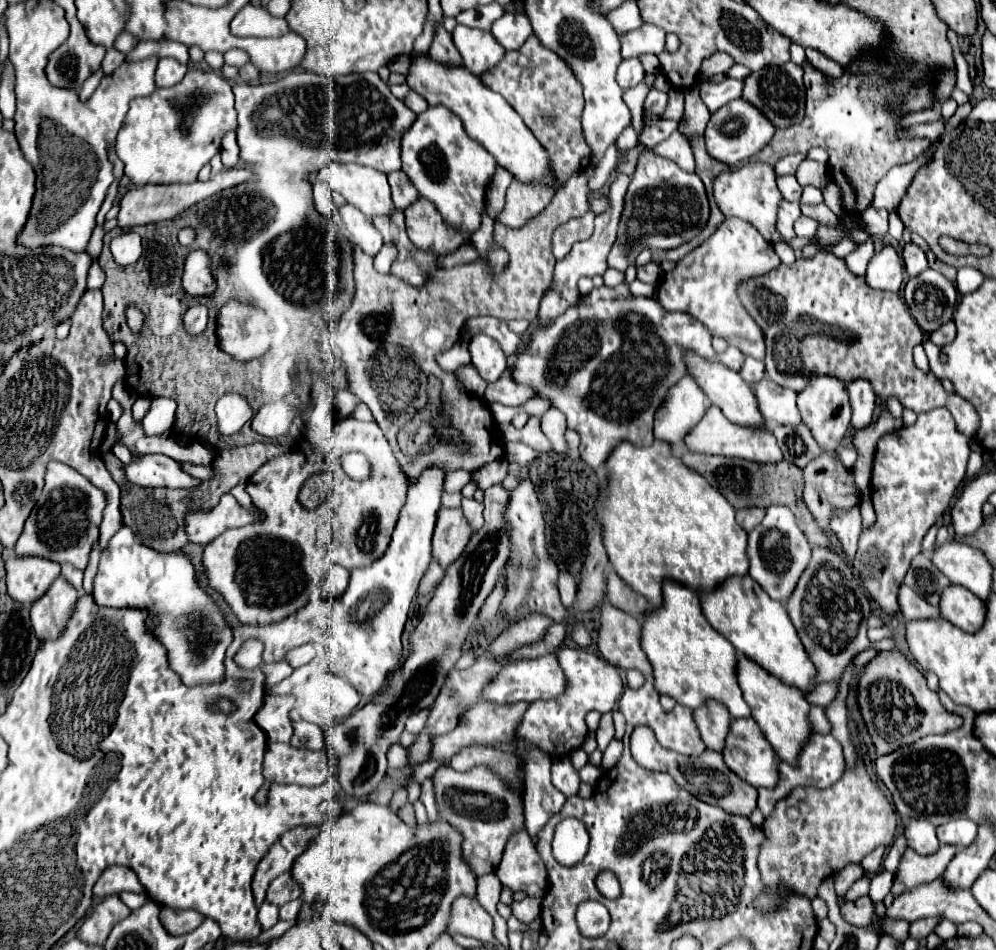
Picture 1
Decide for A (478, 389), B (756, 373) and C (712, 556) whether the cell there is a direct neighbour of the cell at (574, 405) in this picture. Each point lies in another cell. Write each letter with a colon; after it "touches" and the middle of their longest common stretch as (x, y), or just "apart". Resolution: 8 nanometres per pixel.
A: apart
B: touches (742, 363)
C: touches (630, 444)

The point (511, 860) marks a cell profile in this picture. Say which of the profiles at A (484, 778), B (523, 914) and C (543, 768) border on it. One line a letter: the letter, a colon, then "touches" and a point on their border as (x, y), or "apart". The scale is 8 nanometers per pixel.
A: touches (505, 846)
B: touches (534, 896)
C: touches (529, 836)

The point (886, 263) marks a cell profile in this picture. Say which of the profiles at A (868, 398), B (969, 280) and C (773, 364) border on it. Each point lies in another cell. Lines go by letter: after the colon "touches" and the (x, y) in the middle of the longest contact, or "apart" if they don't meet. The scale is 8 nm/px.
A: apart
B: apart
C: touches (879, 288)

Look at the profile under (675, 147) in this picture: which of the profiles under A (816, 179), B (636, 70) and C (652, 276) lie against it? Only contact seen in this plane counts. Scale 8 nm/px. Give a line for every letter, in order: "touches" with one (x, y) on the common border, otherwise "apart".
A: apart
B: apart
C: apart

